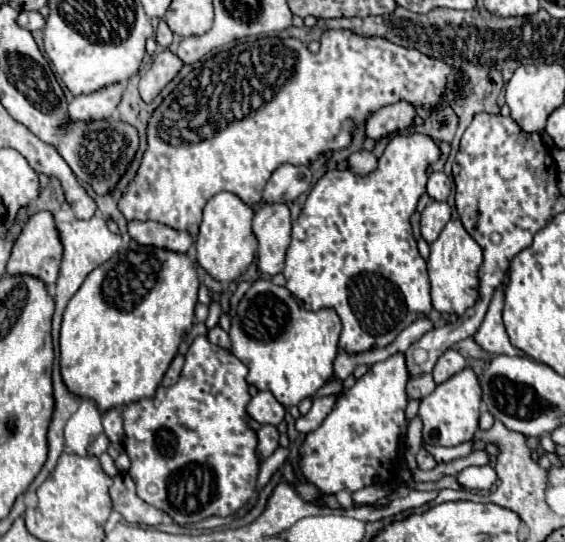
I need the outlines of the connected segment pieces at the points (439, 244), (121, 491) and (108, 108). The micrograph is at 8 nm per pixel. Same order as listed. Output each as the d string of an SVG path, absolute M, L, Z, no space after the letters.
M460 219L448 221L448 225L442 229L438 239L430 245L430 259L428 259L428 275L432 285L432 305L440 313L450 315L462 315L466 309L470 309L476 303L478 297L478 269L482 265L484 253L482 247L468 235Z
M118 473L114 477L114 485L110 489L112 501L114 501L114 509L118 513L122 513L122 517L130 523L138 523L138 525L160 525L164 513L160 509L156 509L154 505L142 501L136 491L134 491L134 481L130 479L128 473Z
M112 83L94 93L78 95L68 105L72 121L94 121L94 119L110 117L118 107L124 89L126 89L126 83Z

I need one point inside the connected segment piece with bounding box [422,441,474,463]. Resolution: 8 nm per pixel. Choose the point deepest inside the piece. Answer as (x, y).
(442, 454)

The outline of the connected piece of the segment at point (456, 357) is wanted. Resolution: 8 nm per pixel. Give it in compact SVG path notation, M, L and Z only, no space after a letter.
M448 349L436 363L432 375L434 375L434 381L440 385L444 383L446 379L450 379L452 375L456 375L458 371L462 371L466 367L466 359L456 351L456 349Z

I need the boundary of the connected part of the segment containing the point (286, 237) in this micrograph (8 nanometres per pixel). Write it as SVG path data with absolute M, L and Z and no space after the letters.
M284 203L262 205L252 223L258 239L258 271L278 275L284 267L284 253L290 241L290 211Z

